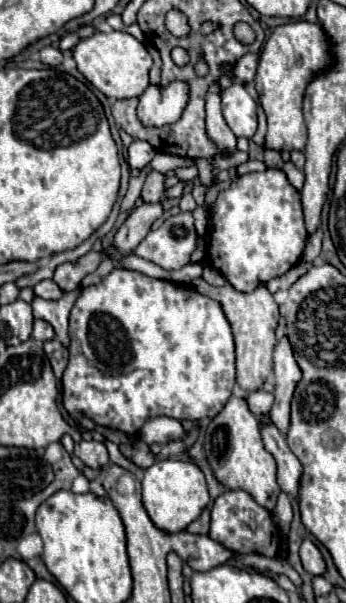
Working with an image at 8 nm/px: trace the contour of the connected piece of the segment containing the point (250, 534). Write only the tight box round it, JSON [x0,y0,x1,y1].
[210,490,280,558]

